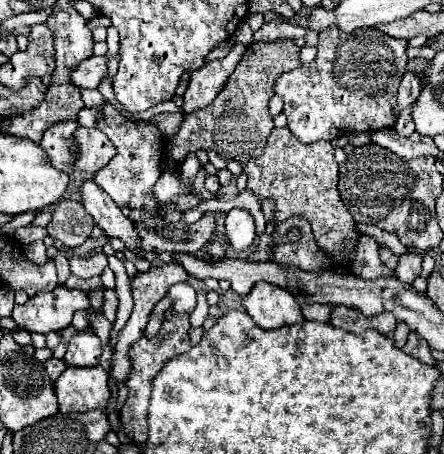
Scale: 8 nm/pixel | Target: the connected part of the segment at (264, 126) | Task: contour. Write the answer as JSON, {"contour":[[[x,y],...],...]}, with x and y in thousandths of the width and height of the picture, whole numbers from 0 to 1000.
{"contour":[[[619,88],[619,93],[570,93],[556,101],[543,137],[520,163],[516,181],[498,198],[498,207],[480,220],[480,229],[444,251],[426,251],[412,264],[394,308],[385,308],[381,330],[394,357],[412,357],[426,335],[444,330],[480,330],[511,352],[561,357],[592,339],[606,291],[615,286],[615,256],[606,251],[606,220],[619,207],[619,176],[669,150],[673,137],[673,101],[660,88]]]}

